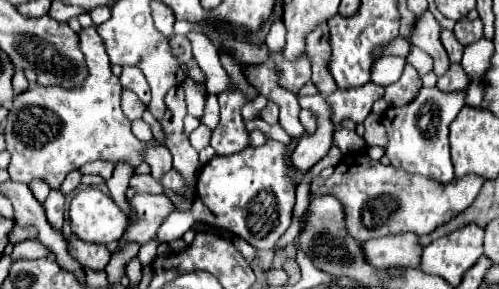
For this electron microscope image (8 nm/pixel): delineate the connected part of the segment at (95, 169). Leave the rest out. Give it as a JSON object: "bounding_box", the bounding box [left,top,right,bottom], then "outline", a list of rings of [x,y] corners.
{"bounding_box":[80,162,114,180],"outline":[[[90,162],[90,164],[84,164],[80,170],[82,174],[100,174],[108,180],[114,172],[114,164],[112,162]]]}

